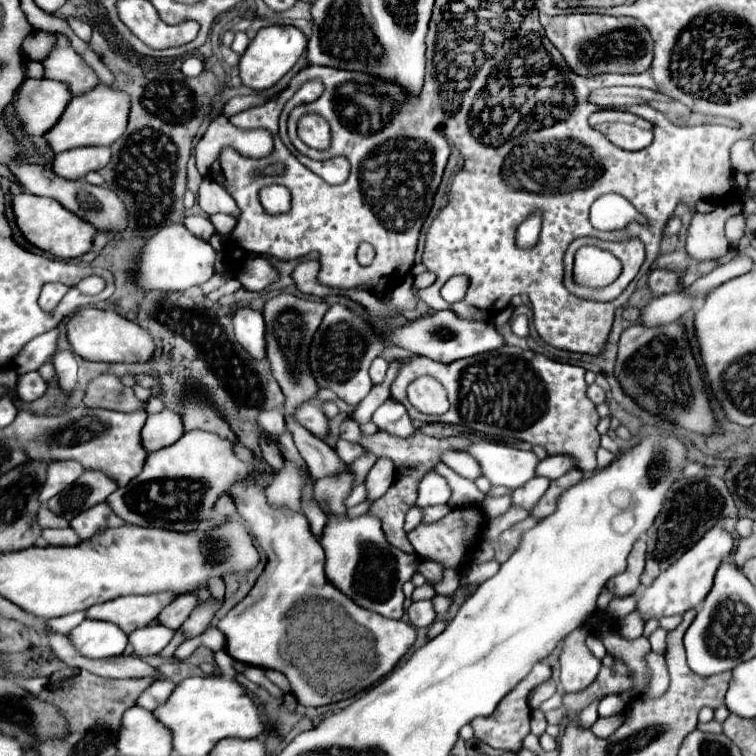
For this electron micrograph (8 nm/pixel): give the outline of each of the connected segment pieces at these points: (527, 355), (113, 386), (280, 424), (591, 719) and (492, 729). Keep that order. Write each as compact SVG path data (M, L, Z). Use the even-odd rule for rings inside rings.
M503 346L501 350L477 354L451 364L441 364L417 355L391 384L391 398L401 402L415 422L447 422L459 426L465 422L467 428L487 436L541 444L547 448L549 456L569 454L575 458L579 470L591 472L597 466L595 452L599 448L599 414L585 390L585 368L555 362L531 350ZM419 376L433 376L443 384L451 404L447 414L427 416L409 404L407 386Z
M103 374L89 382L85 392L85 406L89 408L107 408L117 412L135 412L145 408L131 386L121 384L121 378L115 374Z
M267 410L267 412L261 412L259 414L259 426L265 428L267 432L273 432L273 434L281 434L285 432L285 418L283 418L283 412L281 410Z
M593 702L591 706L587 706L579 716L577 716L577 724L581 728L591 728L595 724L595 708L597 708L599 702Z
M543 662L535 664L531 674L527 678L523 678L497 706L497 710L487 716L487 718L475 718L471 722L473 730L475 730L475 738L479 738L481 742L493 746L493 748L501 748L501 750L509 750L509 752L517 752L521 750L521 744L523 744L523 738L529 734L529 718L531 718L531 710L529 710L529 704L527 704L527 696L533 688L537 688L539 684L547 682L551 678L551 668Z

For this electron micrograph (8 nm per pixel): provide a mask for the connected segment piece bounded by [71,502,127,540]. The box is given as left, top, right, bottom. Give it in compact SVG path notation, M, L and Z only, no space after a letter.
M107 502L97 504L87 512L79 512L79 516L71 520L71 528L81 536L81 540L91 540L97 532L103 532L107 528L119 528L123 524L127 522L119 520L119 516L115 516Z

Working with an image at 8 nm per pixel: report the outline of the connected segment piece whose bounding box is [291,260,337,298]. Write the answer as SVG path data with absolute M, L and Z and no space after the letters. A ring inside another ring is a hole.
M303 260L295 266L291 278L297 286L297 290L301 294L311 294L311 296L319 296L319 298L325 298L325 296L331 296L331 294L337 294L337 290L331 290L331 288L325 288L325 286L317 286L317 270L319 264L317 262L309 262L309 260Z

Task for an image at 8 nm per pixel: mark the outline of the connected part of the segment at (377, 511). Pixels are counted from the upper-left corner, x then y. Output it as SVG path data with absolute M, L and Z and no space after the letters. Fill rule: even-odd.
M347 418L343 420L341 424L341 438L343 440L349 440L349 442L357 442L361 446L365 446L369 452L373 452L376 457L387 457L395 464L395 482L391 484L391 488L385 492L385 496L381 496L379 500L375 500L369 508L369 514L371 516L377 516L381 520L381 526L383 526L383 532L389 540L391 546L407 552L407 554L413 554L413 546L411 542L407 540L407 534L403 530L403 520L405 520L405 514L409 508L415 506L415 500L417 500L417 486L421 482L421 478L431 472L435 468L435 464L441 462L441 454L445 450L467 450L467 446L471 444L471 440L467 436L455 436L455 438L447 438L447 440L439 440L439 438L431 438L431 436L425 436L421 430L417 430L411 438L397 438L397 436L391 436L387 432L377 432L377 434L371 434L371 436L363 436L357 422L353 418Z

